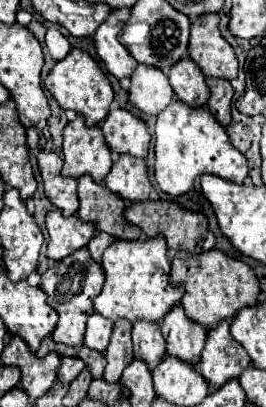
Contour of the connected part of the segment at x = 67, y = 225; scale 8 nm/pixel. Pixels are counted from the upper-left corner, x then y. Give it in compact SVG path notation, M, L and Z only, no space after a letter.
M51 210L47 214L45 226L49 232L49 244L45 254L49 260L55 260L55 262L87 246L95 234L93 224L81 222L77 216L65 218L59 214L59 210Z

